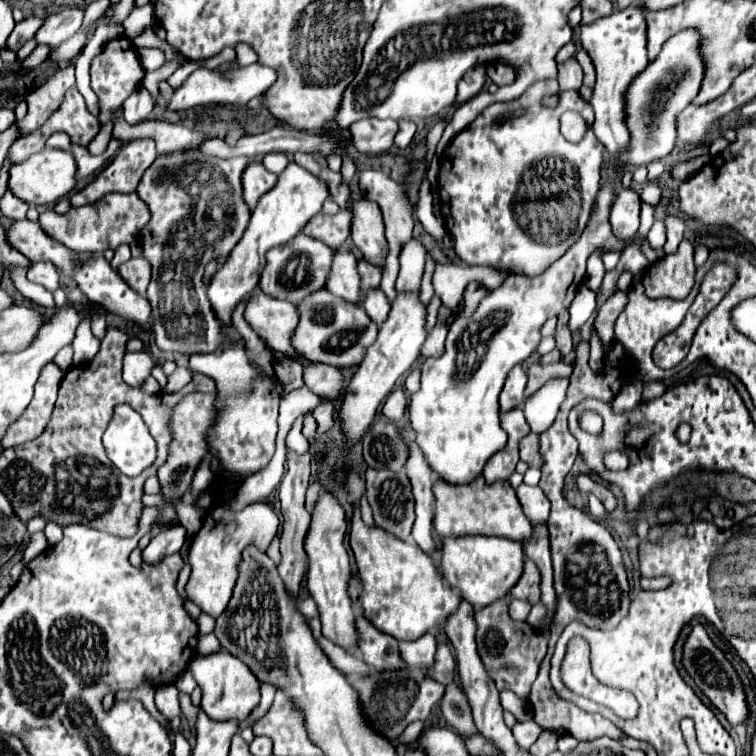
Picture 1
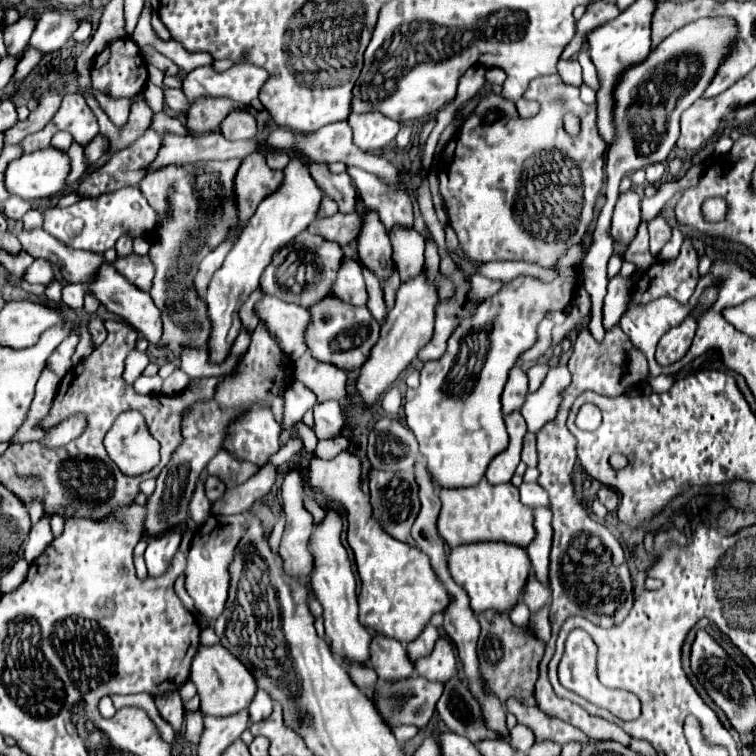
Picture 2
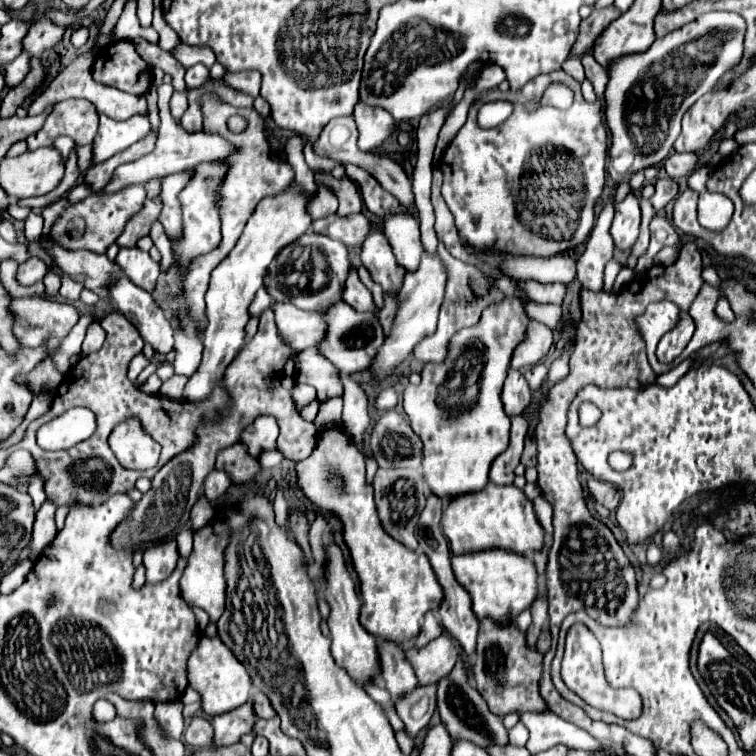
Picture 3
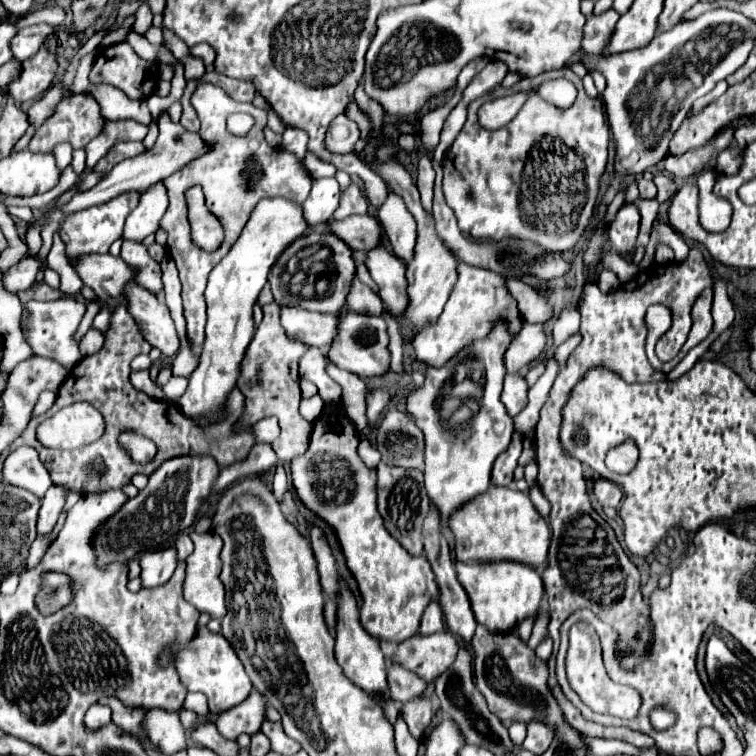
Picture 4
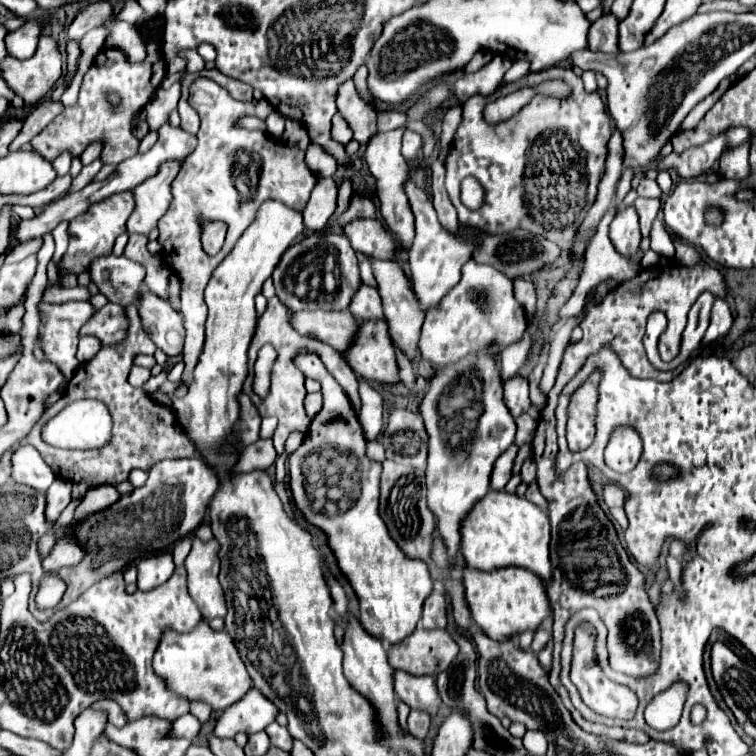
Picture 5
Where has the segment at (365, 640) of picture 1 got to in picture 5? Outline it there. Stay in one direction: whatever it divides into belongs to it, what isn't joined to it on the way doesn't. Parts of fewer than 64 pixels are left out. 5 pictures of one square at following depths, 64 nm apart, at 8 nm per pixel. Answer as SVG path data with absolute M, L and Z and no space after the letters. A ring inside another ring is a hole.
M394 672L394 692L396 698L406 702L410 708L420 708L434 716L440 706L440 698L436 692L436 682L432 676L412 676L408 672Z

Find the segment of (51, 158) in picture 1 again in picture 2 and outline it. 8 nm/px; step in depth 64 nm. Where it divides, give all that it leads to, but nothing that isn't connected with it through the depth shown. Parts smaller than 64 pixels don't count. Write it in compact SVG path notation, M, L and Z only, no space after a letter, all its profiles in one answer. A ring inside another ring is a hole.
M50 146L50 148L44 148L40 152L22 154L14 162L10 162L8 168L6 168L4 182L6 182L6 188L8 188L10 194L20 196L24 200L36 200L36 198L48 198L48 196L62 192L64 186L66 186L68 174L70 174L68 154Z

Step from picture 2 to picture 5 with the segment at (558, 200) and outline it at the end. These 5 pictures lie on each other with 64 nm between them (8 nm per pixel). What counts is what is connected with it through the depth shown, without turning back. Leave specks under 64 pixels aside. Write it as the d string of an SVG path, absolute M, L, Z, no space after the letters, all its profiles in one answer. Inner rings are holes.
M548 68L544 72L528 74L518 82L502 84L490 96L472 96L462 110L462 124L456 130L450 154L444 160L446 190L450 202L458 210L460 224L490 236L528 230L558 246L574 242L576 230L596 200L598 182L608 158L608 138L614 130L600 94L588 94L582 86L582 78L570 68ZM548 78L564 78L572 84L572 96L568 100L534 96L510 120L494 126L484 122L482 110L486 102L516 92L530 82L538 84ZM466 176L474 176L484 188L484 204L478 210L466 208L460 200L460 184Z

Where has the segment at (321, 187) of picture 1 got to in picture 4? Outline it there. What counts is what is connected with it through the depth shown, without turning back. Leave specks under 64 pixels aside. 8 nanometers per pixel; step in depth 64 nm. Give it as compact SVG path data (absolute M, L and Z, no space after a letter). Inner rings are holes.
M286 128L284 132L284 140L282 140L282 148L290 154L294 154L300 162L304 162L306 156L306 144L308 144L308 136L306 132L300 132L296 128ZM264 198L252 210L248 224L244 226L240 238L232 246L228 256L224 256L210 272L206 288L208 324L206 324L206 340L200 354L200 364L192 372L184 396L176 402L186 416L216 418L220 414L226 394L236 386L236 378L240 374L238 372L240 362L254 336L252 308L256 304L262 286L268 280L270 266L296 238L304 236L306 230L308 224L304 222L300 204L286 198Z

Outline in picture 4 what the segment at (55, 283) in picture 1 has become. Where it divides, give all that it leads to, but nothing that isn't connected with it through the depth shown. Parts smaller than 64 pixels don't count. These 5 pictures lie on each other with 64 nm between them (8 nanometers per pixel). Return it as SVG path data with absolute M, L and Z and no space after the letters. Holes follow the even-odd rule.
M26 256L16 266L12 266L8 272L4 272L4 286L14 294L18 290L26 290L36 282L40 268L42 264L34 256Z

